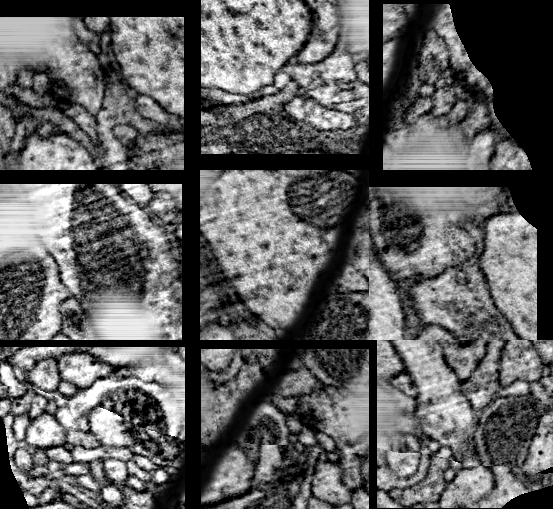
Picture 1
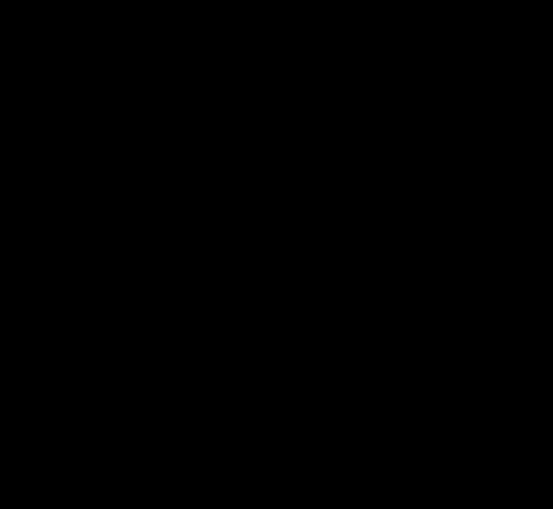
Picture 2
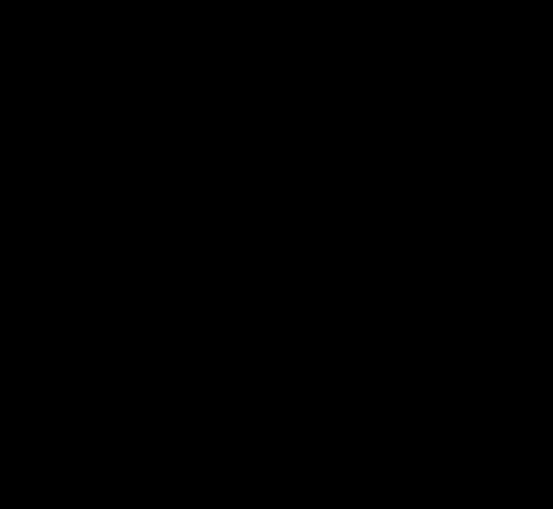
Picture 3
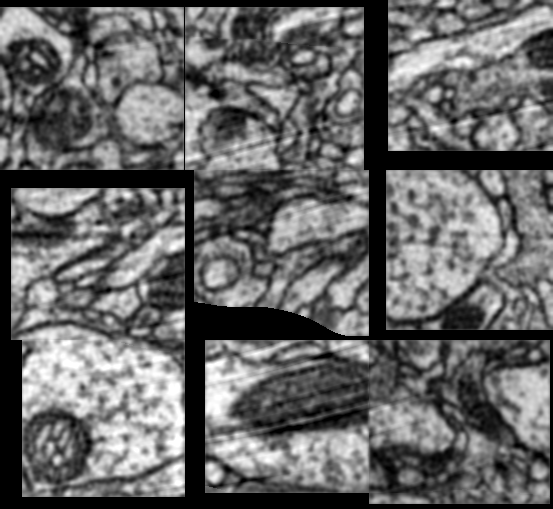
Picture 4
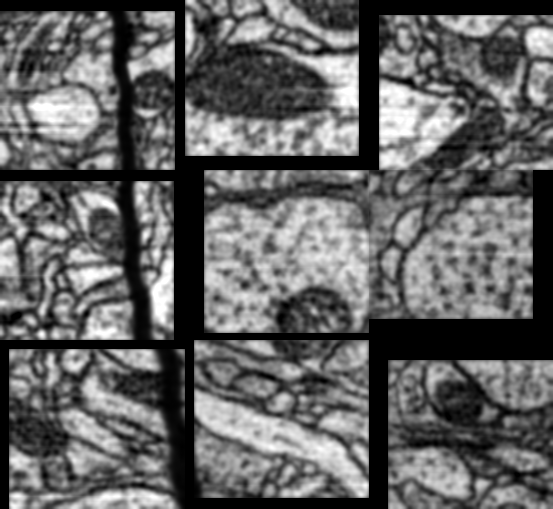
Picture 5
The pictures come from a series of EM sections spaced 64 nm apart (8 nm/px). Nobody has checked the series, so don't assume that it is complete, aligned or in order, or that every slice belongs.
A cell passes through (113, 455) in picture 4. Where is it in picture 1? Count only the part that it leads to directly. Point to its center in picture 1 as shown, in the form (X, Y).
(289, 259)

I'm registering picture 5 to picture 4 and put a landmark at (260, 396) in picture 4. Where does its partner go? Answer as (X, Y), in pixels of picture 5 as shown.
(328, 89)

